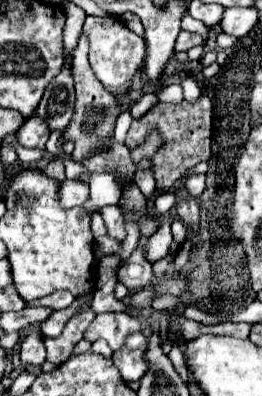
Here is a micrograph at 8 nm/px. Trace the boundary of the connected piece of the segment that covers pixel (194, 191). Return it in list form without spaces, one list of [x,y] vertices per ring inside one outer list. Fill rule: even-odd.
[[[190,175],[186,181],[184,181],[184,187],[188,189],[188,193],[192,197],[198,197],[202,191],[204,191],[204,181],[206,181],[206,175]]]

